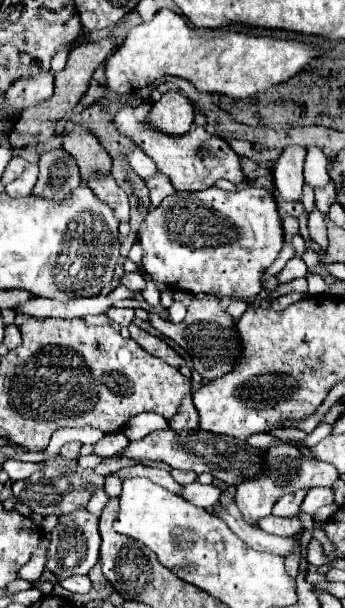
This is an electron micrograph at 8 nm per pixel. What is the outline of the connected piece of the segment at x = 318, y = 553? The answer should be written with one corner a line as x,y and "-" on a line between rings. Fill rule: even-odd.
312,538
312,550
308,550
308,562
310,562
312,566
322,566
322,564
326,562
326,558
324,558
324,554
322,554
322,546
320,546
320,542
314,540
314,538

